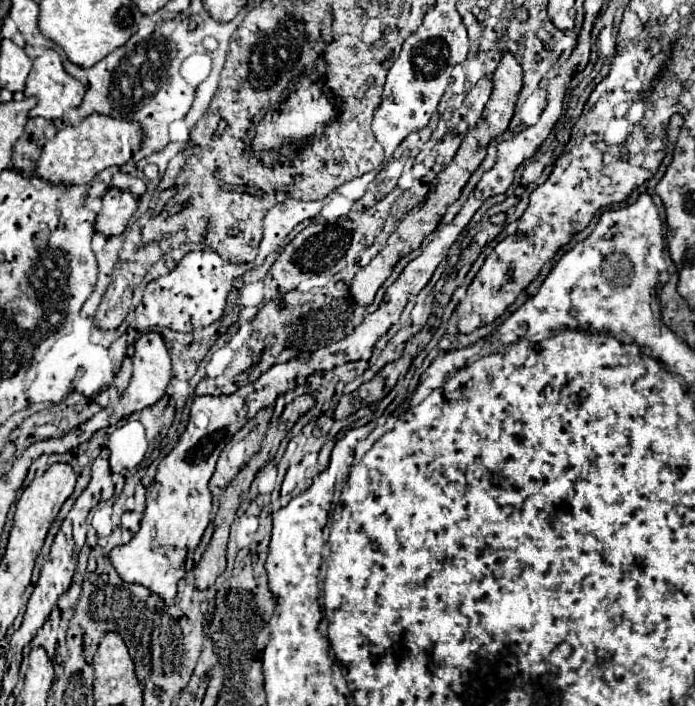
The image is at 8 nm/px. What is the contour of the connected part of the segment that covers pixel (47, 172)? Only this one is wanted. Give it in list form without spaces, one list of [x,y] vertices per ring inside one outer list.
[[[92,114],[84,118],[78,128],[66,126],[44,144],[42,154],[36,160],[34,174],[46,184],[86,184],[104,168],[126,164],[132,152],[136,152],[138,148],[140,126],[136,126],[136,122],[124,122],[120,118],[104,118],[100,114]]]

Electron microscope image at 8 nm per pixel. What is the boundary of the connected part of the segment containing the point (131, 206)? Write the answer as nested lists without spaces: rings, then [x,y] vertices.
[[[110,188],[104,196],[102,196],[102,208],[96,216],[94,228],[96,232],[104,234],[104,236],[118,236],[126,230],[132,214],[138,208],[138,200],[136,196],[124,192],[124,190],[116,190]]]

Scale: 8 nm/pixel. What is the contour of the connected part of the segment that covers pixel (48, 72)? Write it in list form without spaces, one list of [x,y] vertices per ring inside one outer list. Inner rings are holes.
[[[44,50],[36,60],[34,60],[34,66],[26,78],[26,86],[24,86],[24,96],[30,98],[34,96],[38,100],[38,104],[30,110],[30,116],[36,118],[36,116],[42,116],[42,118],[48,118],[48,120],[56,120],[56,118],[62,118],[64,110],[66,108],[76,108],[80,106],[82,98],[84,98],[84,86],[80,82],[76,82],[76,78],[72,78],[64,66],[62,66],[62,60],[58,56],[56,50]]]

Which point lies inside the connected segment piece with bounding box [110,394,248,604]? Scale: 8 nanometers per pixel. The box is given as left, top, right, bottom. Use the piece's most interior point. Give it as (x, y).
(177, 512)

